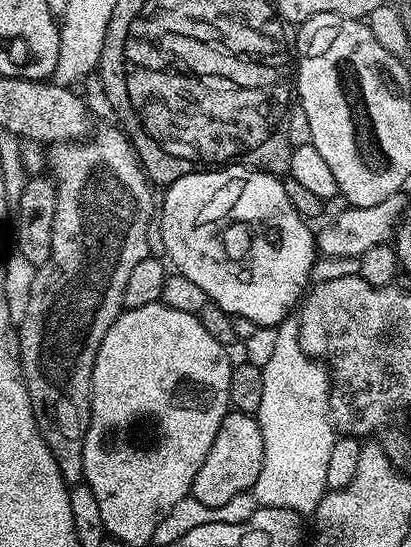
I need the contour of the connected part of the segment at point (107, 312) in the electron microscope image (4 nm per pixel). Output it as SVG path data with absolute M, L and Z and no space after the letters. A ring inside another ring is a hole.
M119 126L104 127L96 136L85 138L83 141L73 141L71 143L58 143L51 148L48 155L48 167L51 178L56 184L56 212L54 213L54 227L50 237L50 257L36 269L34 286L30 288L30 306L26 308L26 317L18 324L18 338L20 341L20 368L24 374L24 384L28 390L28 395L32 398L32 408L36 424L40 430L40 435L46 441L50 453L58 463L58 469L62 473L64 482L75 485L84 478L84 438L90 425L92 416L92 374L94 373L94 361L98 357L98 349L102 345L102 337L114 325L114 321L120 316L124 307L124 290L126 281L130 277L130 272L134 270L134 265L138 261L149 258L148 251L148 226L154 223L154 199L152 203L153 184L144 173L140 165L140 159L136 155L136 150L132 148L127 135Z

